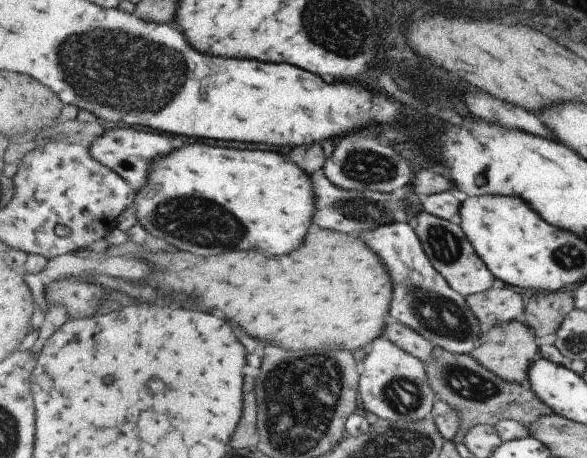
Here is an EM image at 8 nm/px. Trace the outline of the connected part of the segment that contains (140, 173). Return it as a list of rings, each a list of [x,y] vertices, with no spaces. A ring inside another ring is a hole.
[[[120,127],[107,129],[100,137],[96,137],[90,143],[90,153],[94,159],[105,163],[106,167],[110,167],[112,171],[117,171],[126,183],[130,184],[136,191],[140,191],[146,187],[150,178],[150,165],[156,161],[160,155],[168,155],[174,149],[182,149],[184,145],[192,143],[196,139],[188,139],[188,137],[176,137],[176,135],[164,135],[164,133],[152,133],[152,131],[142,131],[142,129],[134,129],[134,127]]]

